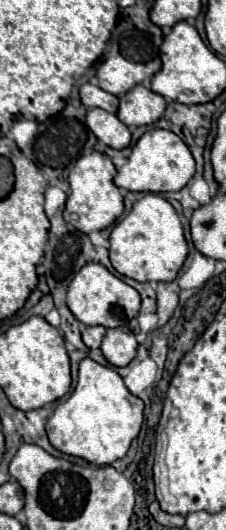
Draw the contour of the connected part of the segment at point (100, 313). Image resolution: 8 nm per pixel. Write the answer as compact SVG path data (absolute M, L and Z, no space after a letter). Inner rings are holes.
M88 263L84 265L76 277L72 279L68 287L68 309L82 325L102 325L106 329L116 327L128 327L128 323L138 315L140 311L140 295L134 287L126 285L122 279L112 275L104 265L100 263Z

